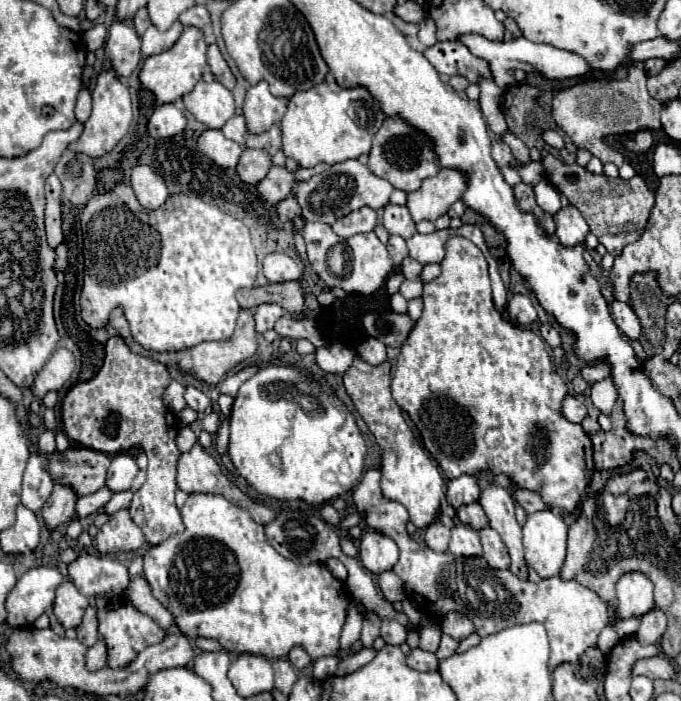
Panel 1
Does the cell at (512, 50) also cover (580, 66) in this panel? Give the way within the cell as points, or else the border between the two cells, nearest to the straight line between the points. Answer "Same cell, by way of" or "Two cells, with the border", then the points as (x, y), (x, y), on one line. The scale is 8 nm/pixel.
Same cell, by way of (546, 61)

